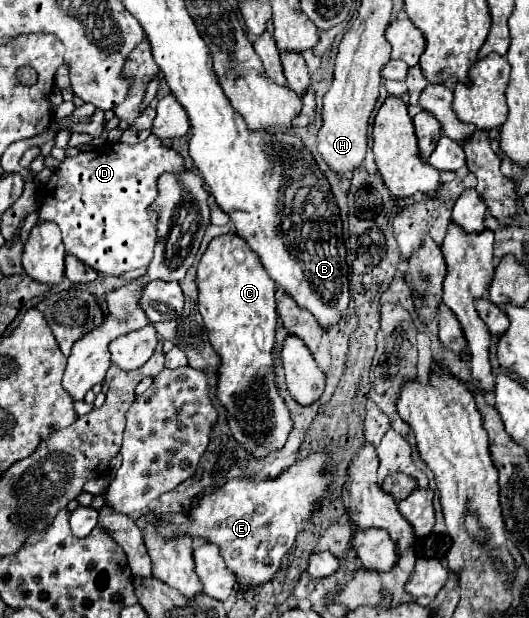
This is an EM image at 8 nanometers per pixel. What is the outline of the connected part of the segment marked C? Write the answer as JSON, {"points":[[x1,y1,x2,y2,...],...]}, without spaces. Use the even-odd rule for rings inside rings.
{"points":[[223,234,209,242,199,260,197,286,199,312,209,330,209,340,221,356,217,398,229,412,231,432,255,456,279,450,293,424,285,402,277,394,271,370,277,324,275,282,239,234],[257,366,263,370,257,370]]}

